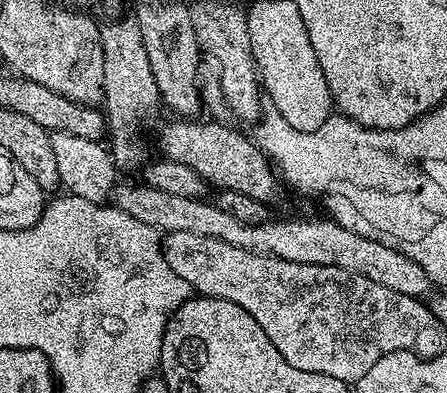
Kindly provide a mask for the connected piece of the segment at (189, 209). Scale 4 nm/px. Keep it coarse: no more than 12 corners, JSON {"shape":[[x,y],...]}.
{"shape":[[146,185],[116,208],[287,262],[353,270],[421,299],[407,255],[329,217],[247,224],[216,202]]}

